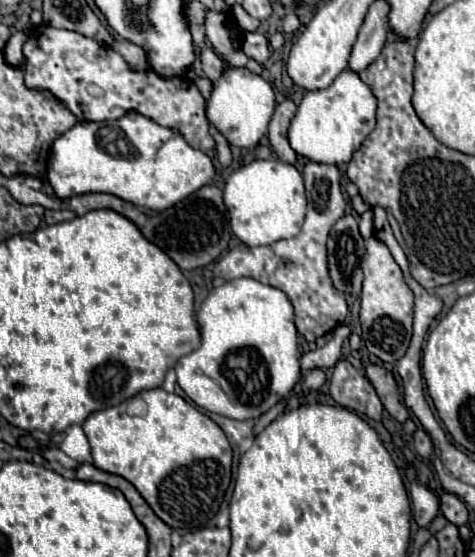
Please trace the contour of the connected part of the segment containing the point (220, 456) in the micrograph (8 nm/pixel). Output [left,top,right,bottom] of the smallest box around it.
[83,389,231,529]

